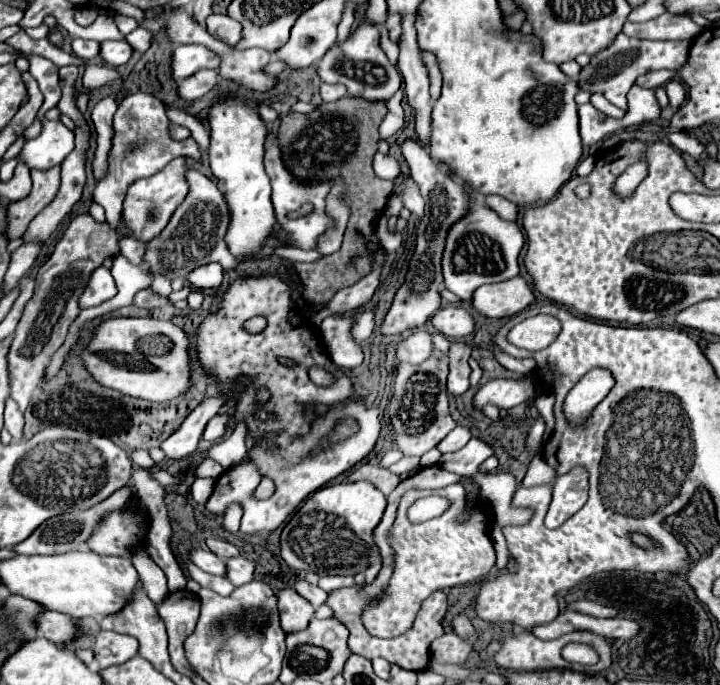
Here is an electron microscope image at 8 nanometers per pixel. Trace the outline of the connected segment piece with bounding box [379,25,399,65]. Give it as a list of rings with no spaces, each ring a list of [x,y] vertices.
[[[380,25],[379,29],[380,29],[380,45],[383,51],[386,53],[390,62],[393,65],[396,65],[399,56],[399,47],[396,43],[390,41],[390,38],[388,37],[388,31],[384,25]]]

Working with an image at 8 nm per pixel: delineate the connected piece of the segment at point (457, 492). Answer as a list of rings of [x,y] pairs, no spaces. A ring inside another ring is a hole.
[[[460,483],[438,491],[410,489],[402,495],[398,517],[390,533],[390,545],[394,545],[396,551],[394,575],[390,579],[388,591],[364,613],[364,625],[370,633],[374,633],[376,637],[398,637],[410,629],[418,613],[418,607],[432,591],[478,581],[480,577],[486,577],[490,573],[490,569],[494,567],[494,545],[492,539],[488,537],[489,509],[481,506],[480,509],[477,507],[475,512],[475,506],[468,523],[456,523],[454,517],[464,509],[464,503],[466,503],[466,490]],[[432,493],[452,501],[450,509],[446,509],[442,515],[430,521],[410,523],[406,515],[408,507],[416,499]]]

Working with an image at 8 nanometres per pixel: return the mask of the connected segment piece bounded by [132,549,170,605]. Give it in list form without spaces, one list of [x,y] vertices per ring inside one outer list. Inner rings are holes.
[[[138,549],[138,553],[132,557],[132,561],[134,561],[134,567],[138,569],[138,573],[140,573],[140,577],[142,577],[142,587],[144,587],[144,591],[150,595],[150,599],[152,599],[156,605],[160,605],[162,599],[164,599],[166,595],[170,595],[170,591],[168,591],[168,587],[166,587],[166,577],[164,577],[164,573],[154,565],[152,559],[146,557],[146,551],[144,551],[144,549]]]

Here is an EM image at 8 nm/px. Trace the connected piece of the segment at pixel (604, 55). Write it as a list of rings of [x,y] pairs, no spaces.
[[[620,33],[614,39],[614,45],[610,49],[604,49],[602,53],[598,53],[598,57],[592,57],[590,65],[582,67],[582,71],[578,75],[580,89],[590,91],[590,93],[602,91],[606,95],[606,99],[610,99],[610,103],[628,111],[626,93],[634,85],[636,77],[640,77],[642,73],[648,73],[648,71],[656,71],[660,65],[666,69],[682,67],[688,57],[688,49],[690,49],[688,41],[648,41],[648,39],[632,39],[632,37],[626,37],[624,33]]]

